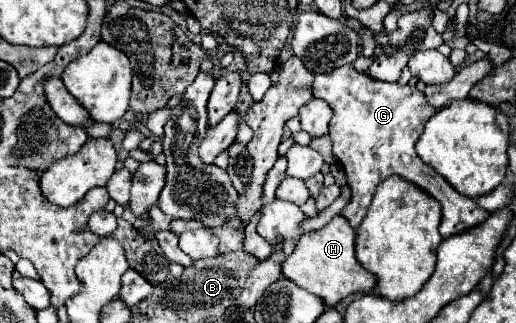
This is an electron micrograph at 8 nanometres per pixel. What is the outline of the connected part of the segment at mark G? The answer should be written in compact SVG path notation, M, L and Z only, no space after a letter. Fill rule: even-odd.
M345 65L333 69L331 73L315 75L311 91L313 97L327 101L329 107L335 111L329 125L329 137L333 143L333 155L343 167L351 189L351 201L345 205L341 215L349 221L353 229L357 229L363 221L377 185L391 175L399 175L415 183L441 205L443 217L439 233L443 239L455 233L465 233L491 215L489 211L481 209L473 199L459 195L441 175L433 173L433 169L421 163L421 159L417 157L415 143L421 137L425 123L435 113L435 109L427 103L425 95L417 87L401 87L399 83L377 81L367 73L357 71L353 65Z

